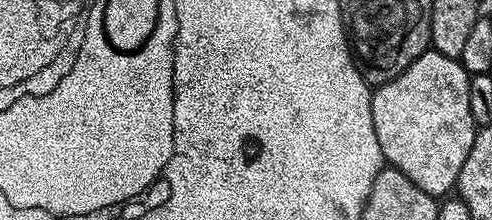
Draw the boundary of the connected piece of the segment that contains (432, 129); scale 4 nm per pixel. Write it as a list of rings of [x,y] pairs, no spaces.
[[[427,50],[392,82],[377,85],[370,97],[372,126],[376,126],[383,161],[408,174],[420,190],[435,198],[455,191],[468,150],[472,150],[476,125],[468,107],[470,77],[458,60]]]

